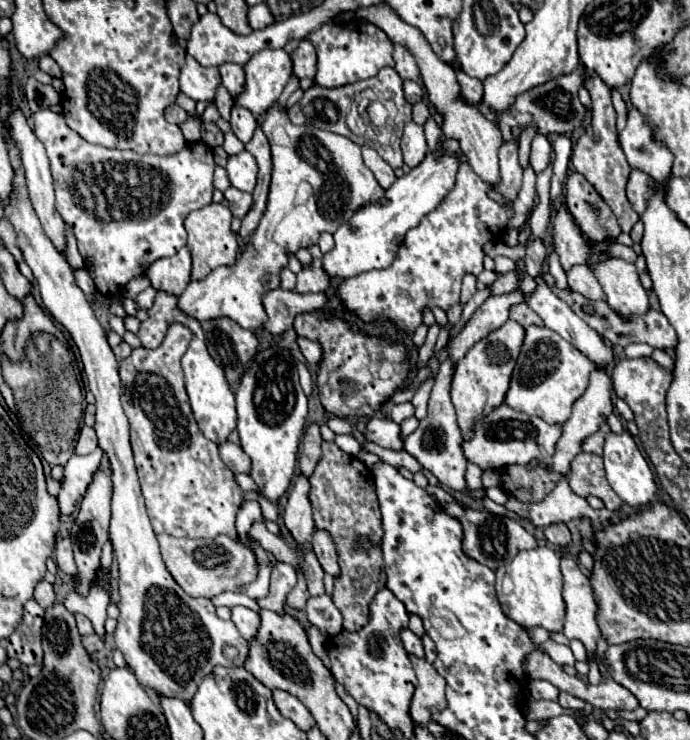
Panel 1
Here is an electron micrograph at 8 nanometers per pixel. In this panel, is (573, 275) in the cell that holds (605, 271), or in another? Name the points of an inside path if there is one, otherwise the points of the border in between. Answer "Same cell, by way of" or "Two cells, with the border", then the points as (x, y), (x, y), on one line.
Two cells, with the border (591, 267), (591, 271), (596, 275), (596, 278), (600, 281), (600, 284), (602, 285), (604, 292), (606, 293), (606, 301)

